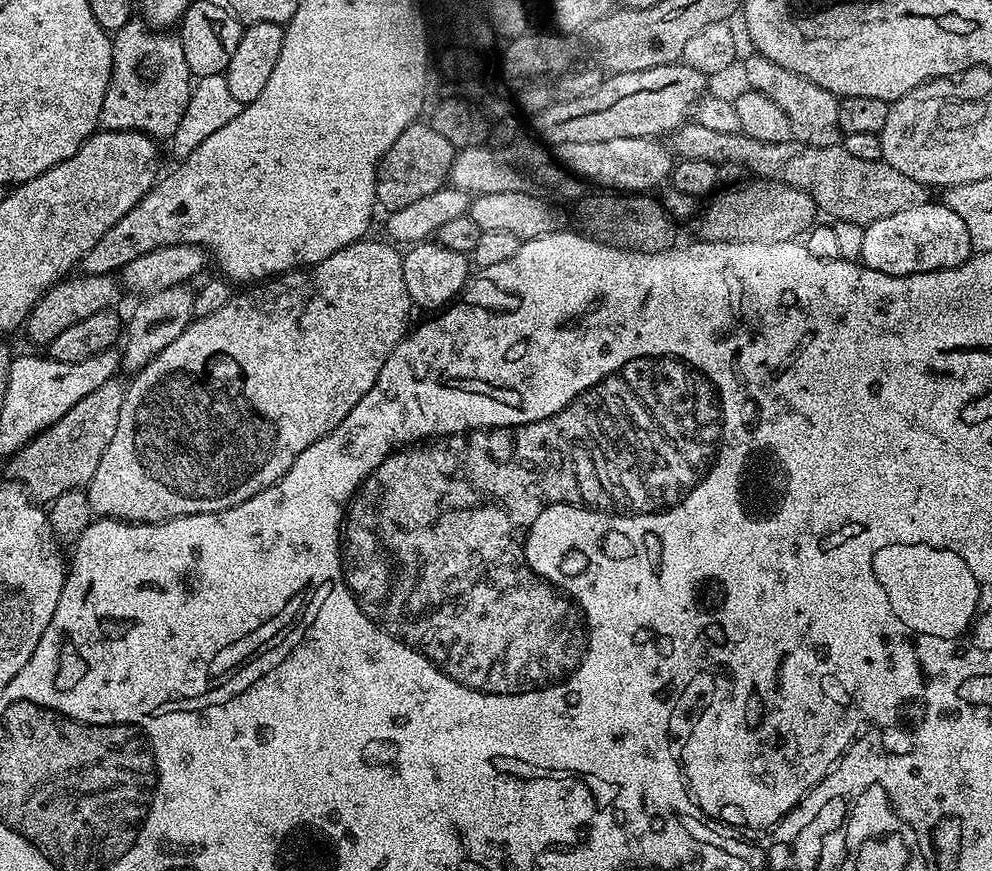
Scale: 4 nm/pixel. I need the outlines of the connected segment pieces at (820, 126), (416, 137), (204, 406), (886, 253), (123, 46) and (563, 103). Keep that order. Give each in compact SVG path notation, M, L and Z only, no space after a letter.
M759 54L751 55L744 60L744 80L748 83L745 85L753 92L774 98L774 102L778 102L778 106L786 110L795 139L801 144L823 148L841 143L842 133L838 126L840 100L833 92L810 82L805 76L794 74L794 70L786 70L786 66L778 66L778 62L770 62L770 58Z
M417 122L406 126L398 138L394 138L394 146L386 150L376 167L376 203L389 213L402 210L420 198L434 194L445 187L448 171L452 168L453 146L436 134L429 123Z
M372 239L356 240L338 250L338 254L330 254L330 258L311 265L307 270L285 272L237 291L232 300L222 306L222 310L206 314L206 318L201 320L193 319L188 328L182 330L182 334L178 334L178 338L174 338L166 350L162 350L162 354L153 358L141 372L135 373L133 380L136 381L127 385L118 417L118 430L102 454L93 480L86 487L93 513L106 520L127 520L129 524L163 524L165 520L179 516L233 508L254 498L254 494L280 483L306 446L314 446L314 442L333 432L342 418L346 418L346 414L350 414L350 410L354 410L354 406L366 398L374 382L378 382L382 366L386 366L390 354L407 337L410 331L408 315L414 312L412 299L406 290L403 255L391 243Z
M929 202L920 208L906 210L902 214L894 214L894 218L882 218L882 222L874 222L865 227L861 261L863 267L881 272L887 276L914 276L927 272L940 272L943 268L956 268L964 264L973 255L974 249L970 242L970 230L966 230L966 222L958 218L947 203Z
M129 22L112 36L112 77L102 102L99 127L109 132L144 132L157 142L170 136L168 76L189 75L175 35L157 34L147 23Z
M677 62L654 66L650 70L614 72L605 75L604 81L583 98L557 99L534 118L536 132L543 143L606 142L610 138L651 136L658 138L662 132L673 133L689 119L697 101L705 95L704 87L709 77L697 68Z

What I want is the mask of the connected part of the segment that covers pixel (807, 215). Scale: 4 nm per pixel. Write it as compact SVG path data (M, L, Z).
M757 178L717 191L707 201L707 204L708 209L705 212L703 209L698 220L699 239L730 242L731 244L742 242L791 244L813 227L816 220L814 218L818 216L816 203L810 198L810 194L773 180Z

